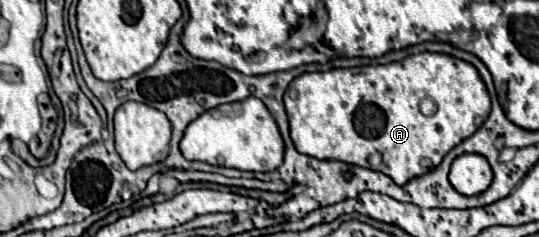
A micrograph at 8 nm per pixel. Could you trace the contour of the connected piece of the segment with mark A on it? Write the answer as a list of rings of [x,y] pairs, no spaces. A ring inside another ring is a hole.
[[[424,51],[386,65],[366,65],[350,71],[330,69],[324,73],[304,73],[288,85],[284,93],[284,107],[290,123],[290,137],[300,153],[316,159],[334,159],[382,171],[384,175],[392,177],[396,185],[404,185],[412,177],[424,175],[440,165],[444,155],[454,145],[462,143],[478,129],[474,117],[488,117],[490,97],[474,65],[446,53]],[[426,97],[434,99],[438,107],[430,117],[422,115],[418,107]]]

